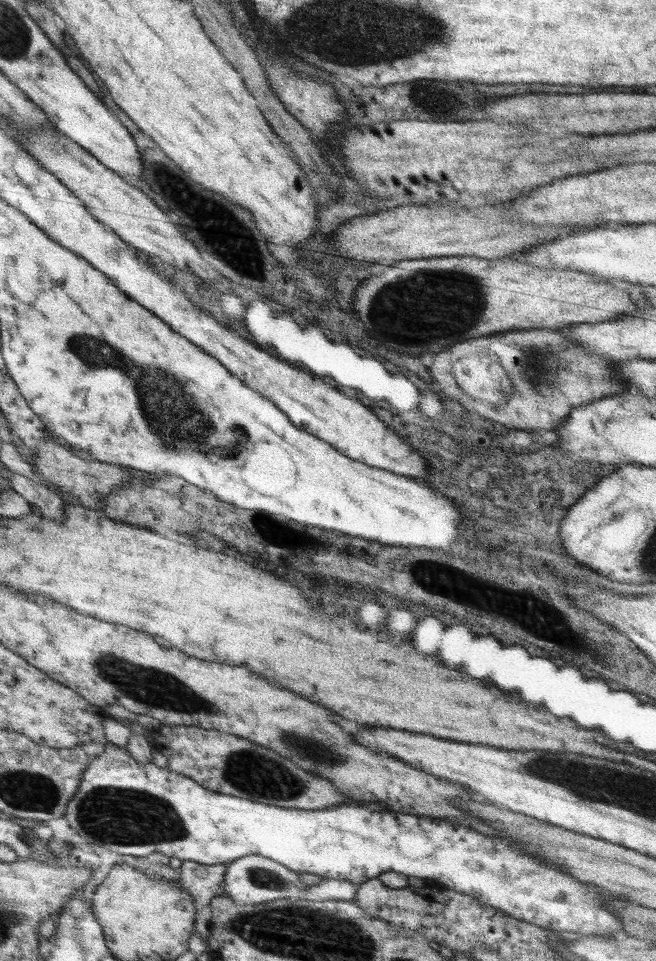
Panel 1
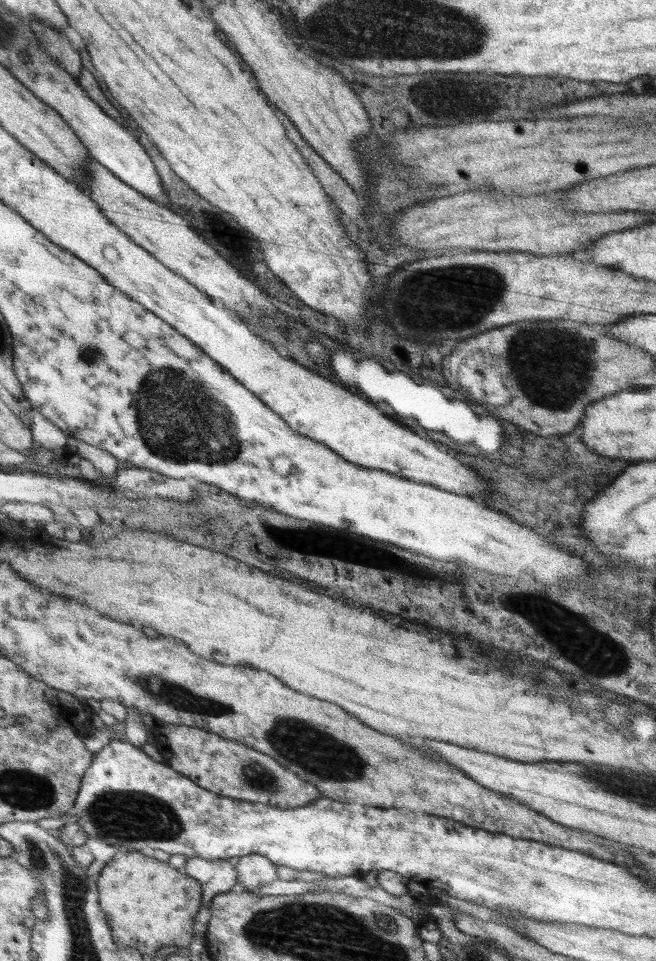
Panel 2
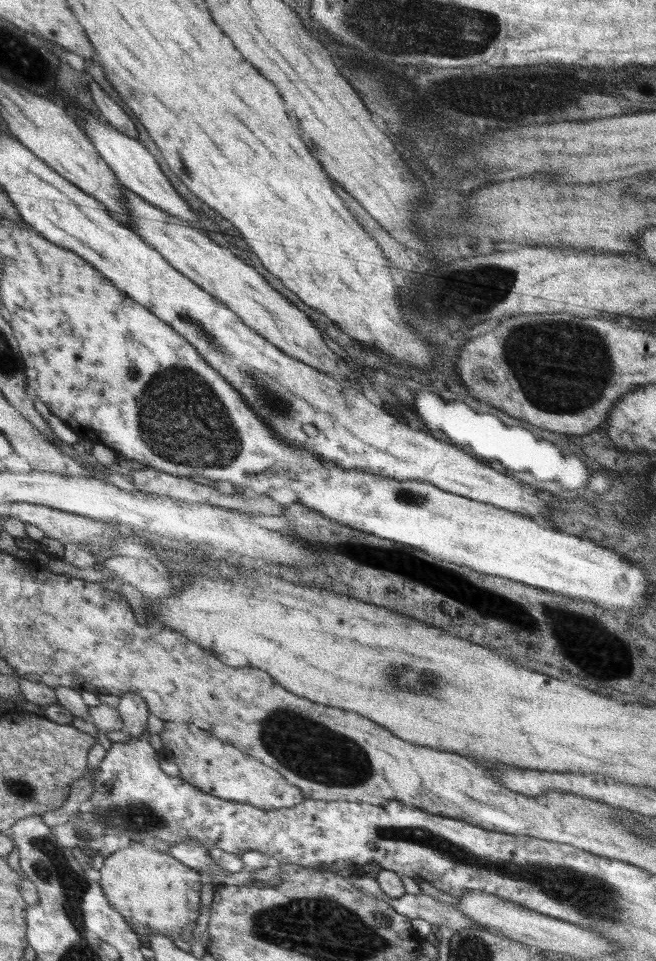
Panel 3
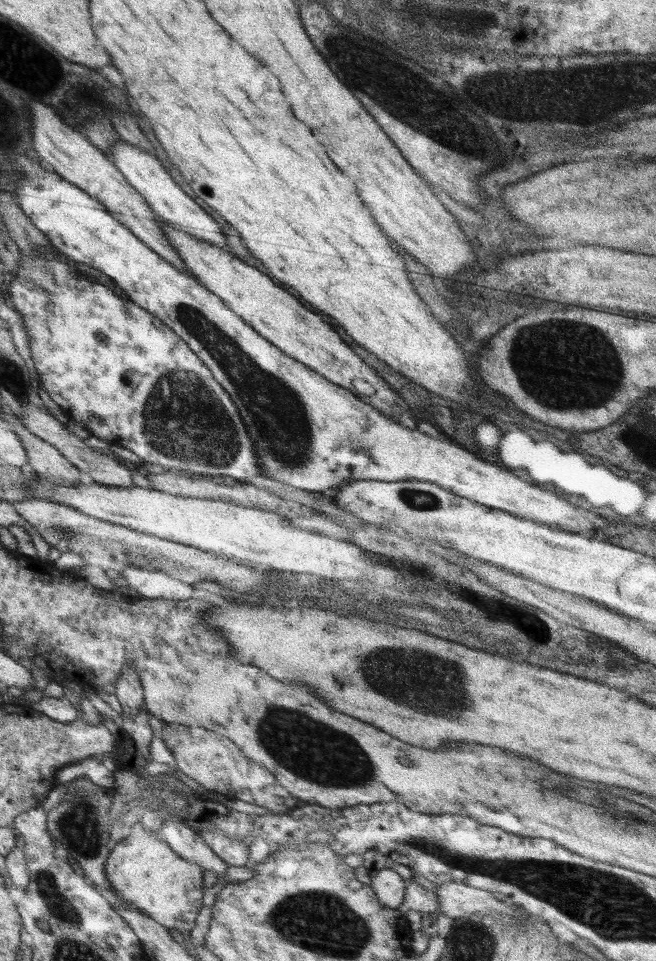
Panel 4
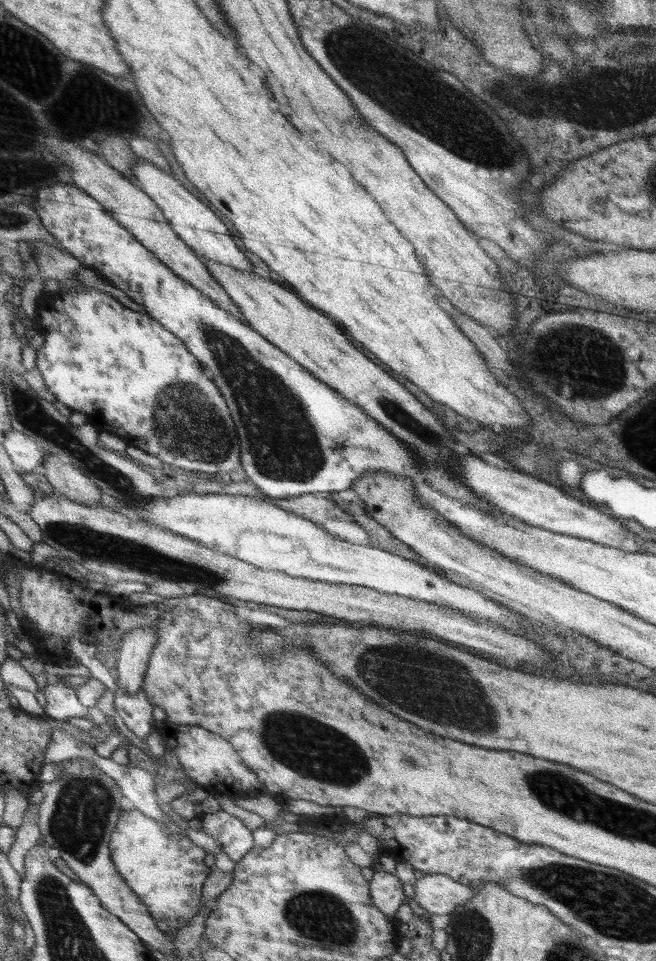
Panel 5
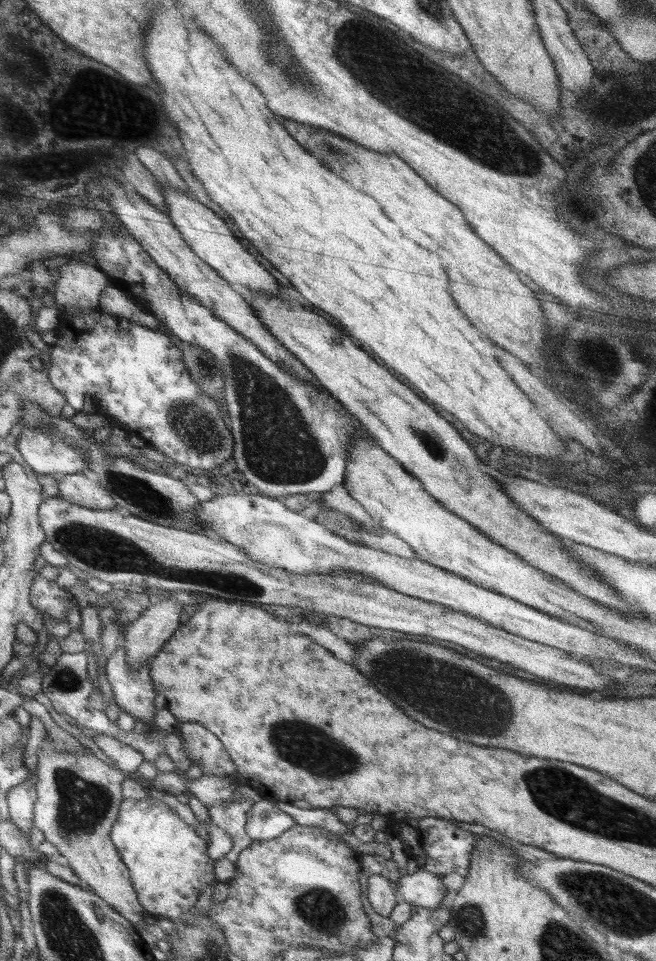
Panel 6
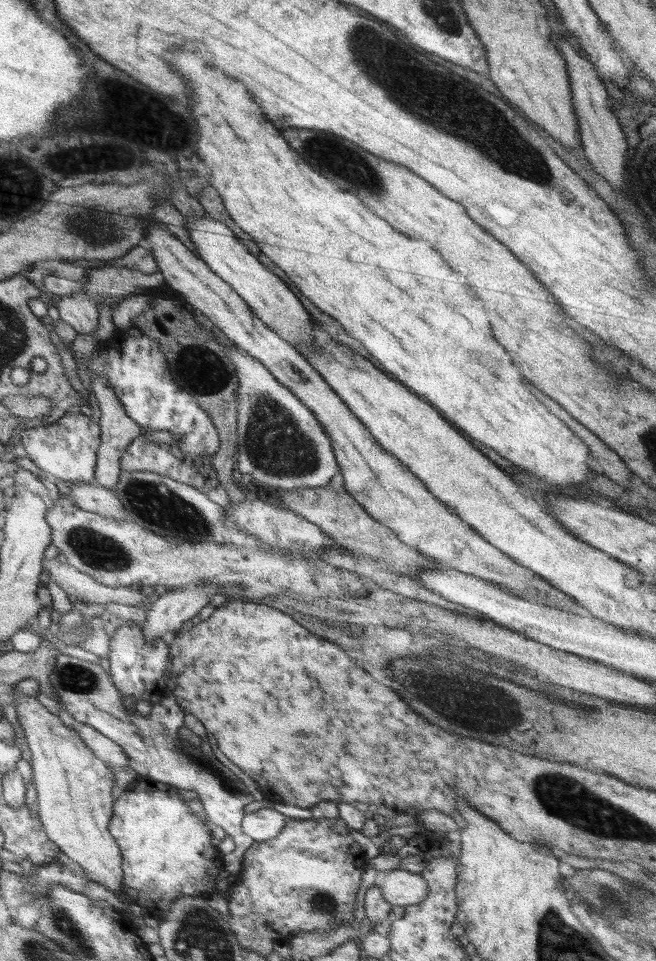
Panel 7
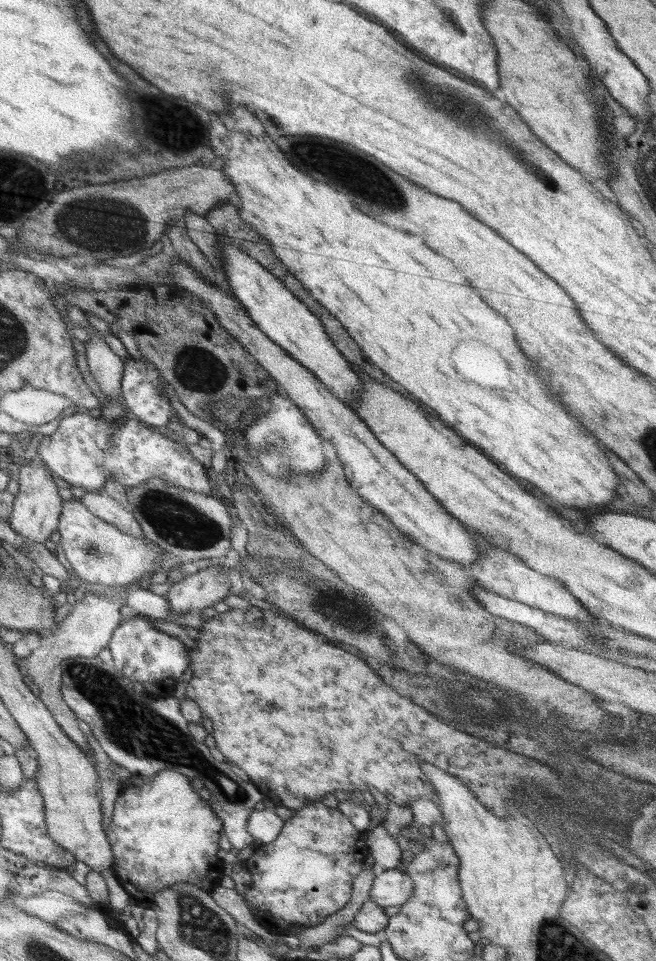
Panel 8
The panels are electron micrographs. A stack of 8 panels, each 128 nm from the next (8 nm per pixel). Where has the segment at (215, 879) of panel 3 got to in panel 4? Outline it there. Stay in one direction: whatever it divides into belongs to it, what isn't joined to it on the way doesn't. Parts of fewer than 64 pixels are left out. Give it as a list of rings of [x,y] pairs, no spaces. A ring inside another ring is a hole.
[[[173,818],[162,826],[162,834],[166,844],[184,860],[202,867],[204,871],[214,871],[218,880],[224,879],[228,865],[212,852],[205,843],[203,834],[199,835],[184,822]]]

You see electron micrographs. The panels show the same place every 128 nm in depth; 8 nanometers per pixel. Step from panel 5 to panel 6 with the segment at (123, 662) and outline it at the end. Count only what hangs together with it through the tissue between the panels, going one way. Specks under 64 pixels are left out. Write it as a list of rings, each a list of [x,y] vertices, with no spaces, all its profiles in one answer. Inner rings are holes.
[[[162,598],[153,600],[140,616],[127,626],[125,636],[122,639],[125,647],[125,662],[129,663],[131,670],[138,670],[145,662],[151,661],[163,644],[172,636],[172,633],[182,622],[182,609],[186,605],[180,604],[175,598]]]

